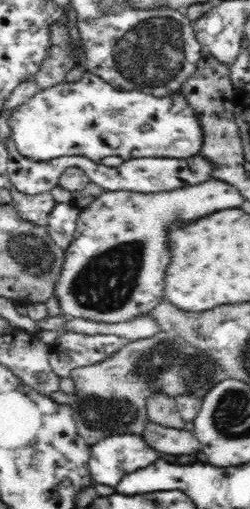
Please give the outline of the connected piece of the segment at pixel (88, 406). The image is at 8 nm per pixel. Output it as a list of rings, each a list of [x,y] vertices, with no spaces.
[[[161,331],[151,338],[144,338],[138,341],[129,341],[117,352],[103,359],[101,362],[74,368],[70,377],[75,383],[75,400],[70,405],[73,421],[77,426],[77,433],[83,438],[87,445],[93,446],[113,435],[121,435],[123,432],[133,435],[142,435],[147,417],[147,397],[150,391],[170,391],[175,395],[188,394],[189,396],[203,397],[219,381],[229,378],[224,368],[213,360],[204,350],[190,345],[182,337],[174,333]]]

